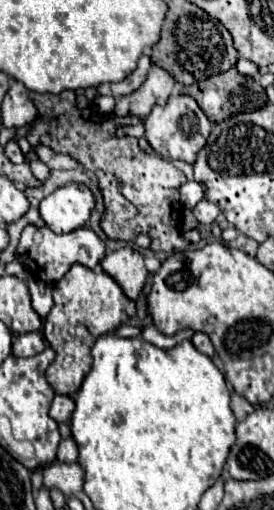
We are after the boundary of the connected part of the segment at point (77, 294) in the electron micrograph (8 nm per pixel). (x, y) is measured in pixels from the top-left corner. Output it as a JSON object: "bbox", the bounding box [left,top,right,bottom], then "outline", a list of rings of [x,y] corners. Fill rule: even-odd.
{"bbox":[44,265,136,397],"outline":[[[72,265],[70,271],[52,285],[54,307],[44,321],[44,337],[56,351],[54,363],[46,371],[46,379],[58,395],[74,397],[90,369],[90,349],[94,341],[106,333],[114,333],[134,313],[136,305],[106,273],[94,273],[84,265]]]}

